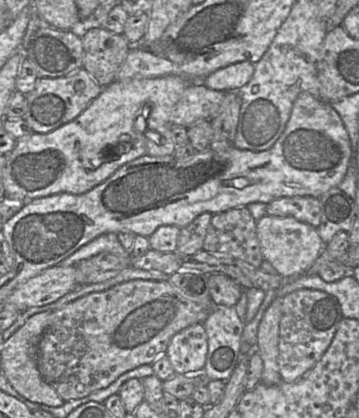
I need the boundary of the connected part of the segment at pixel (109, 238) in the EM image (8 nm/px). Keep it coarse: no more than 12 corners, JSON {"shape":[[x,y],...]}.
{"shape":[[104,233],[58,266],[76,265],[101,252],[130,257],[117,233]]}

